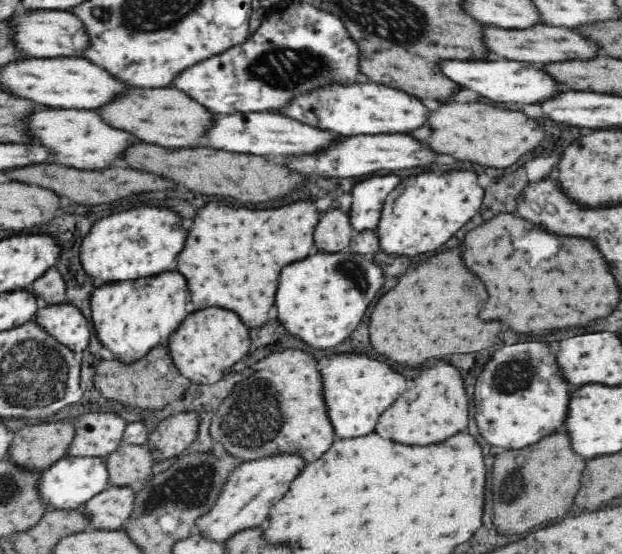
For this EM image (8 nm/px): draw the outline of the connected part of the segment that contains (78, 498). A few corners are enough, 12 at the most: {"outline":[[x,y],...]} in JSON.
{"outline":[[105,457],[39,470],[46,508],[75,510],[109,486]]}

